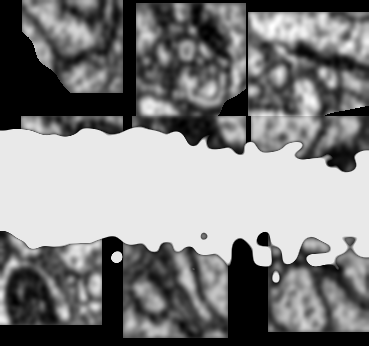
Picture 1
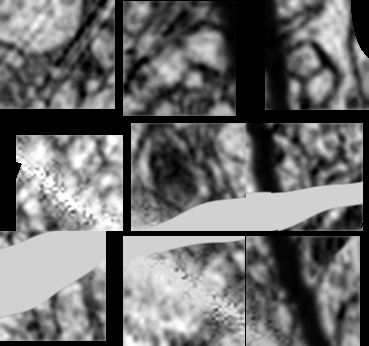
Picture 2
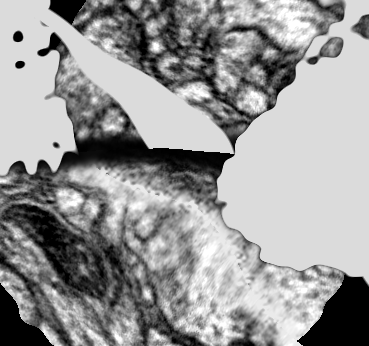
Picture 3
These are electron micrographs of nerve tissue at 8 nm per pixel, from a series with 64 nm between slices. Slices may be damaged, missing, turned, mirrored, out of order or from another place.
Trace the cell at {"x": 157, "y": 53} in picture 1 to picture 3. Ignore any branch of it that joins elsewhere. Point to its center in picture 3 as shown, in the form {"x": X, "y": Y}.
{"x": 115, "y": 123}

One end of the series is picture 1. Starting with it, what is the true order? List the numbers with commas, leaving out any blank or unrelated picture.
1, 2, 3

